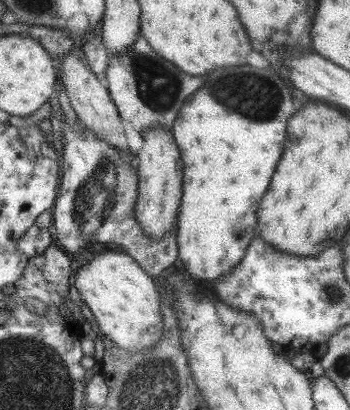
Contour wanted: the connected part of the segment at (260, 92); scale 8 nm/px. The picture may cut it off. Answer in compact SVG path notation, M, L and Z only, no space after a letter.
M236 65L236 67L230 67L230 69L222 67L222 71L210 71L206 75L206 79L210 79L210 81L206 81L202 89L194 91L184 101L178 117L174 119L174 123L171 125L171 133L176 145L178 145L179 153L182 155L182 173L184 173L184 177L182 177L182 197L180 197L175 223L177 226L175 229L177 232L175 238L177 259L182 262L182 269L190 277L198 279L203 285L206 285L206 288L212 290L216 279L225 275L227 271L232 270L239 263L251 240L255 239L256 217L254 217L254 211L256 211L256 205L258 205L260 197L264 195L264 191L270 183L270 175L274 173L274 167L276 167L276 163L282 155L282 139L286 137L286 121L290 119L290 115L294 115L294 107L292 107L292 99L290 99L290 89L284 85L282 79L270 75L266 69L254 69L254 67L248 67L248 65Z

